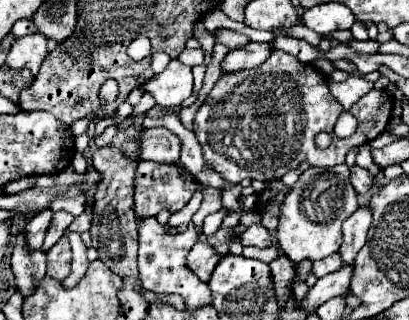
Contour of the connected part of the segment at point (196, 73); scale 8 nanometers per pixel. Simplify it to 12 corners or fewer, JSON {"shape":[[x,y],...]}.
{"shape":[[206,66],[192,67],[194,77],[193,93],[182,102],[182,106],[190,106],[196,102],[203,85]]}

